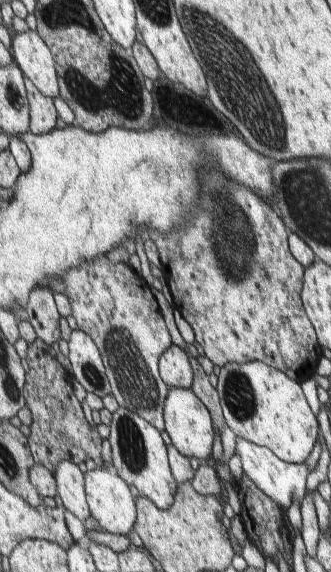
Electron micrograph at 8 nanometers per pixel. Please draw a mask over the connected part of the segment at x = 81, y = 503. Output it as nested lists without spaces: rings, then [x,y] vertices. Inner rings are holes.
[[[62,462],[56,466],[54,474],[57,480],[57,491],[64,507],[82,522],[89,522],[93,517],[87,488],[85,470],[80,470],[72,462]]]

